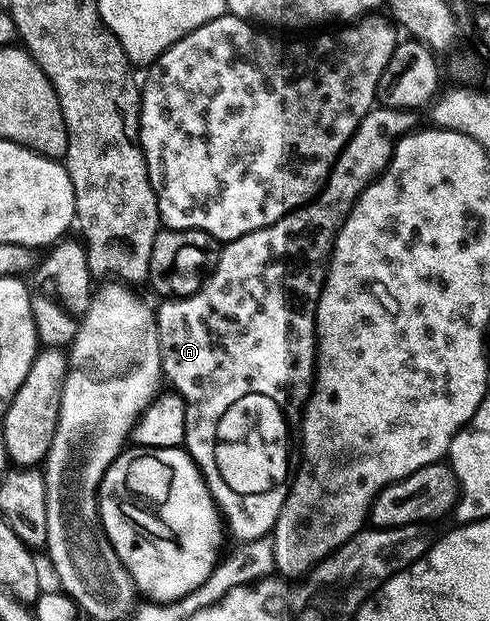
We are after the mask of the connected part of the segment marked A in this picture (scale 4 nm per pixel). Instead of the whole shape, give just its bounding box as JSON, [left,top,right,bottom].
[155,105,417,544]

